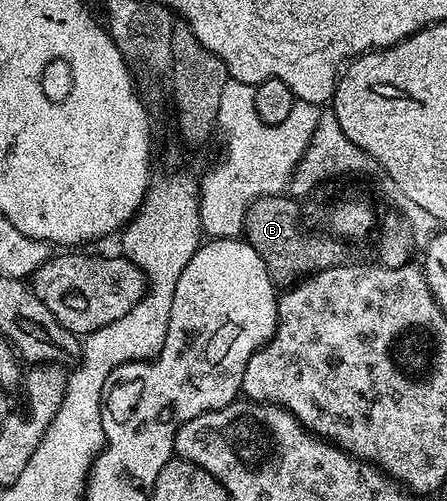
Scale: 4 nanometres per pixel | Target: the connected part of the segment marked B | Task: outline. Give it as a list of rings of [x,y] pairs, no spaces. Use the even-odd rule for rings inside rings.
[[[278,193],[254,200],[245,214],[243,237],[263,259],[270,279],[282,288],[293,285],[300,277],[313,275],[320,268],[333,268],[347,259],[347,245],[341,239],[325,231],[310,233],[302,228],[300,205],[292,196]]]

